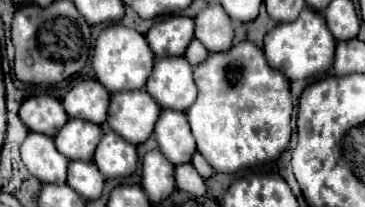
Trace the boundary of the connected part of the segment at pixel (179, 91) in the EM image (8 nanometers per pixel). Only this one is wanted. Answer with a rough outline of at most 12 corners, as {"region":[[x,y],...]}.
{"region":[[156,59],[146,91],[162,109],[196,99],[192,65]]}

